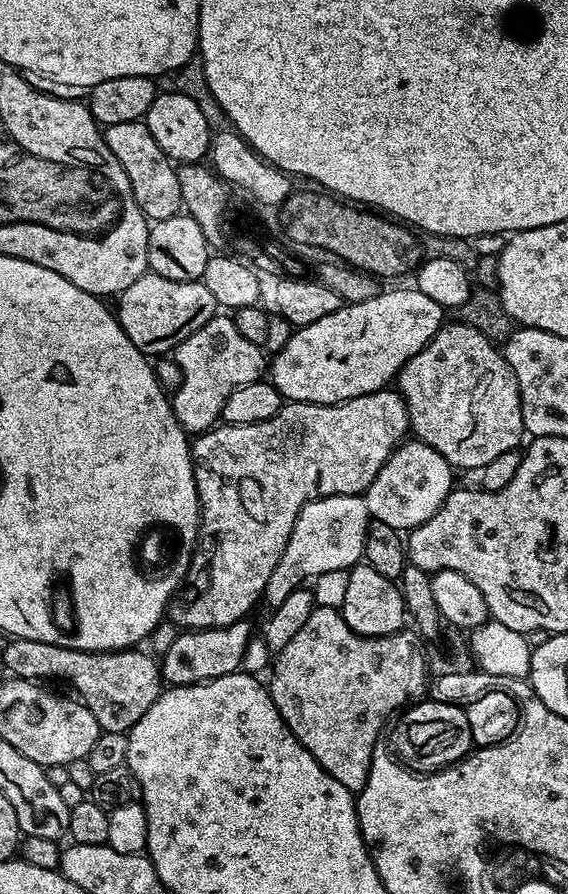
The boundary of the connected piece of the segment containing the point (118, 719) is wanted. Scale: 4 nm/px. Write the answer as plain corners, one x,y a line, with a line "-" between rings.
33,640
7,641
4,648
4,664
13,677
33,682
48,682
51,676
65,680
73,688
75,695
98,718
101,729
106,732
127,733
129,728
154,706
162,691
160,665
146,653
136,648
126,648
118,652
87,652
54,646
50,642

